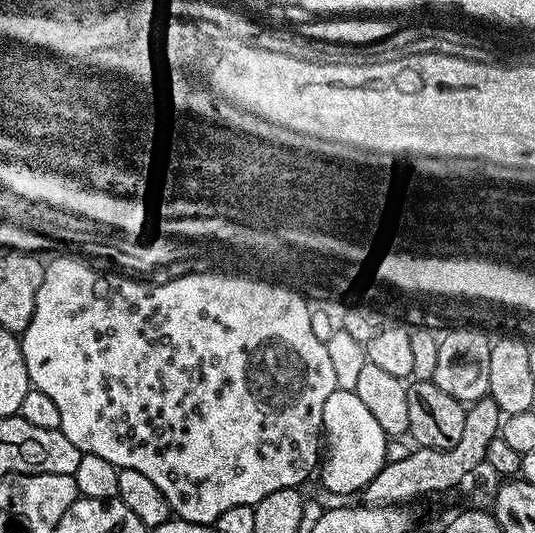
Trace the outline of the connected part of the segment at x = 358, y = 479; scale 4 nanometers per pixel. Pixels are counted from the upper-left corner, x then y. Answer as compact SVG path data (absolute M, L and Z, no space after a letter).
M337 389L330 392L330 396L326 396L326 408L322 408L322 438L326 443L326 453L318 470L318 478L320 474L321 484L332 494L359 495L378 476L387 461L389 435L385 434L378 420L374 420L374 416L366 409L366 404L358 400L355 390Z

